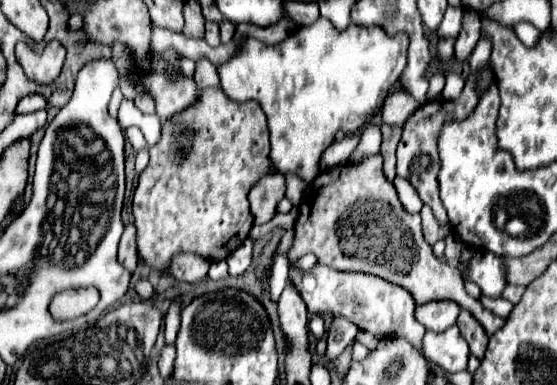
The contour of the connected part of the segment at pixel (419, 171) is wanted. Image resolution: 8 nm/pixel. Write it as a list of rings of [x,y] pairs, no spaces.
[[[479,68],[477,72],[471,72],[467,76],[465,88],[455,102],[443,102],[443,100],[427,102],[403,126],[403,138],[397,148],[397,176],[409,180],[415,186],[419,198],[423,200],[423,204],[431,206],[439,224],[449,224],[449,218],[447,218],[447,212],[439,200],[439,188],[437,188],[437,172],[441,166],[439,152],[437,152],[437,136],[439,136],[441,128],[445,126],[445,122],[463,120],[465,116],[473,114],[473,108],[477,108],[477,100],[481,98],[481,94],[477,92],[477,76],[481,74],[481,70],[483,68]]]

